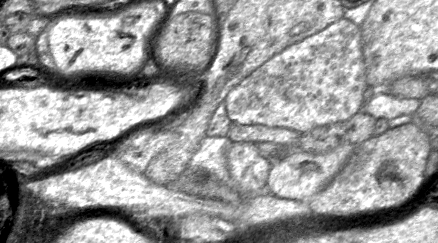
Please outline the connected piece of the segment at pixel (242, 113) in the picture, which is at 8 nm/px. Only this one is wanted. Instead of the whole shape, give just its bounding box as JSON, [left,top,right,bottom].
[224,18,367,134]

